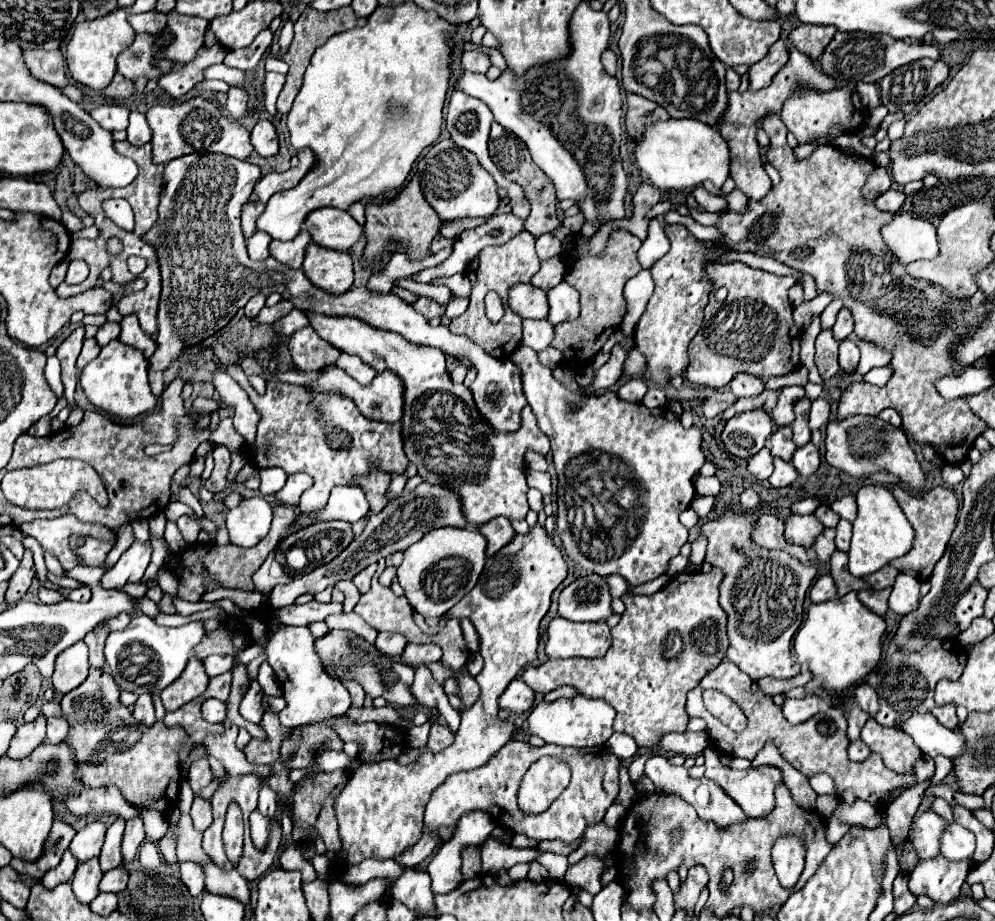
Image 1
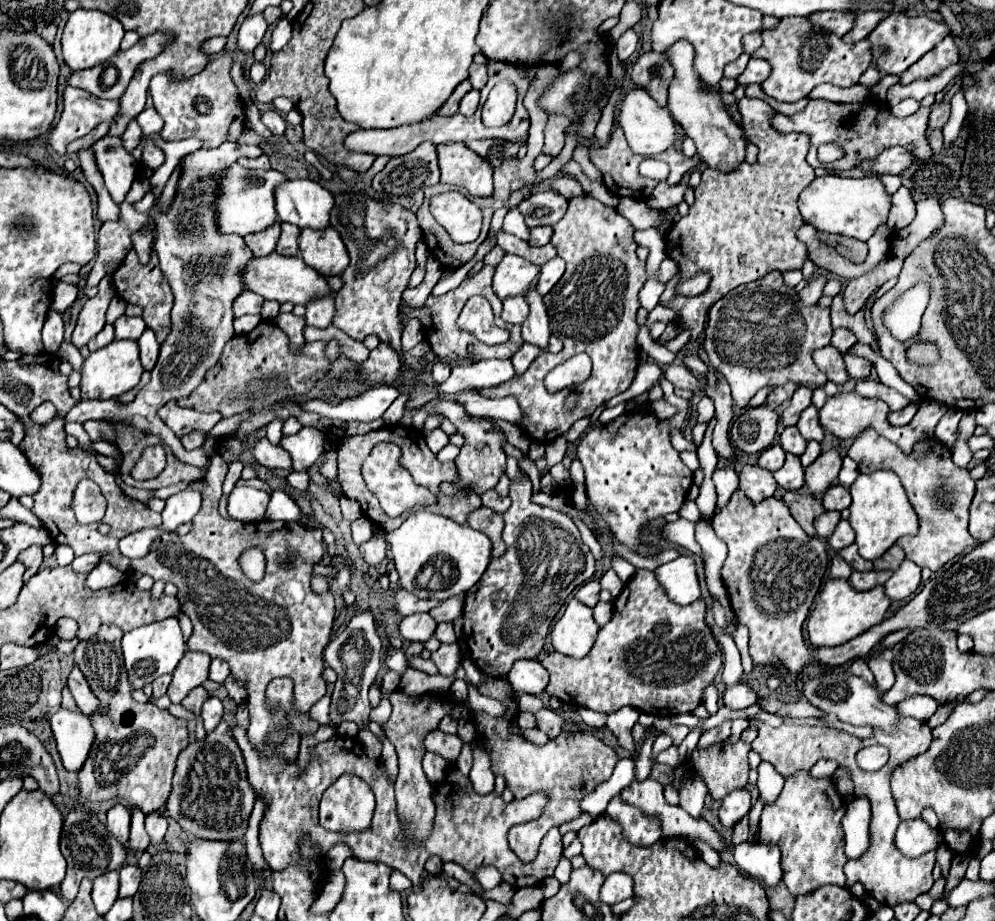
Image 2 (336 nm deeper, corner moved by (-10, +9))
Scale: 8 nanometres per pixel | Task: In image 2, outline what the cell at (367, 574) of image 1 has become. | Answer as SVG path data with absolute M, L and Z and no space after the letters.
M372 537L360 545L360 553L368 565L378 565L386 557L386 541L380 537Z

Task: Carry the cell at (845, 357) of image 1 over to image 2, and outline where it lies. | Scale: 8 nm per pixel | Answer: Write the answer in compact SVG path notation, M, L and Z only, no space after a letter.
M846 353L844 363L846 363L846 371L852 379L868 379L868 375L872 371L872 363L854 353Z

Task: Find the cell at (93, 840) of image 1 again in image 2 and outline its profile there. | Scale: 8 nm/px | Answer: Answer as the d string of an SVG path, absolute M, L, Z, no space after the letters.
M114 805L108 811L106 827L116 839L120 839L120 843L126 843L130 837L130 809L124 805Z

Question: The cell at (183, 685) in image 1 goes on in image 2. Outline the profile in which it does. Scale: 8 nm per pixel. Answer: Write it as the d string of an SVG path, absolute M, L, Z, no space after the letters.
M196 651L184 653L182 661L174 671L174 679L168 687L168 697L172 703L180 703L194 687L202 685L208 679L210 661L212 659L206 653L196 653Z

